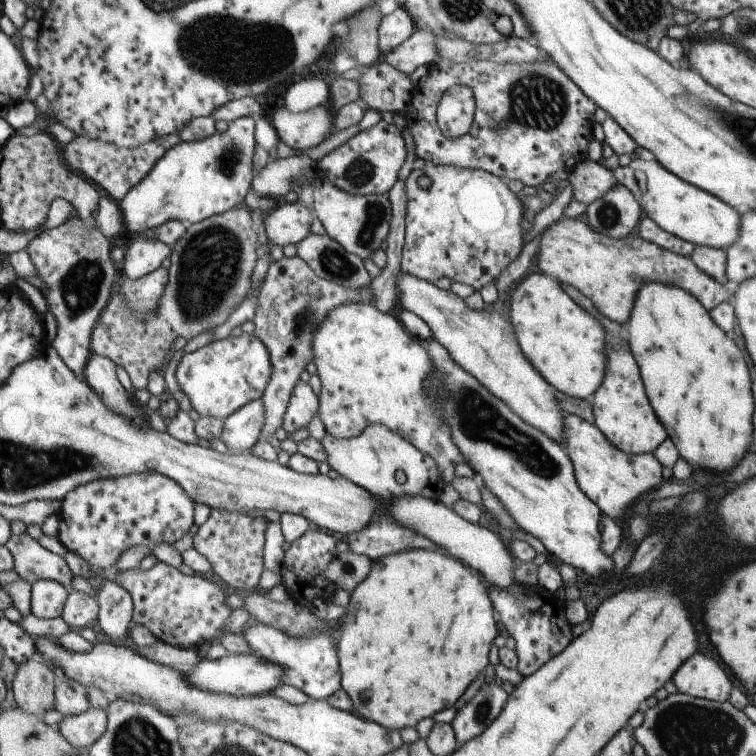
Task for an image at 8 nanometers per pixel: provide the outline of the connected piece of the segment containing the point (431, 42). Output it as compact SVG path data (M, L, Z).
M415 28L415 32L391 52L380 52L380 60L409 77L415 68L439 61L434 34Z

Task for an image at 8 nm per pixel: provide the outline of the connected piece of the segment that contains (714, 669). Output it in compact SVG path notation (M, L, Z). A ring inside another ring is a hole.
M701 652L687 658L687 662L679 666L671 682L679 693L687 692L689 696L713 702L727 701L732 688L725 670L713 658L707 658Z

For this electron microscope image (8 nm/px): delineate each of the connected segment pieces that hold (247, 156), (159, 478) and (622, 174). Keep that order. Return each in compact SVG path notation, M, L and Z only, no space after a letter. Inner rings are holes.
M244 116L220 126L209 138L199 139L197 142L181 141L165 150L151 170L135 186L131 186L117 204L125 232L139 235L140 232L157 228L170 220L196 223L242 205L243 196L249 190L252 179L252 156L255 148L253 125L253 119Z
M137 472L117 478L95 478L75 486L59 501L56 538L67 551L77 554L93 568L113 566L121 553L130 547L145 545L149 550L163 544L173 544L182 538L193 523L193 500L174 480L157 472Z
M634 156L627 166L618 166L610 173L631 192L642 215L650 218L661 230L691 242L694 246L724 250L739 238L741 209L734 209L719 198L673 176L655 159L643 160Z

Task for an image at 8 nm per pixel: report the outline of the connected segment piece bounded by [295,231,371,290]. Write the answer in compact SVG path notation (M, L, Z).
M309 234L296 245L299 257L323 280L334 281L351 290L365 290L370 286L371 276L367 274L362 260L347 252L340 244L324 234Z

